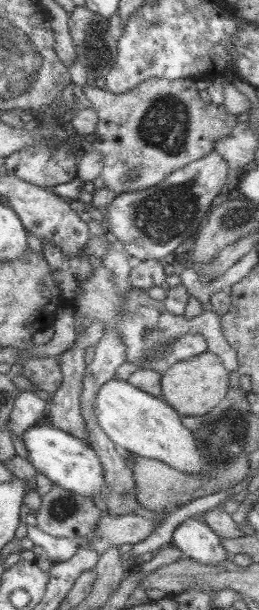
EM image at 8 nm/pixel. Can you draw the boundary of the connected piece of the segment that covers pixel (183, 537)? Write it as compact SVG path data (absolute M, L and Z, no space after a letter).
M187 518L174 529L171 539L185 557L200 563L218 565L232 558L206 522Z

